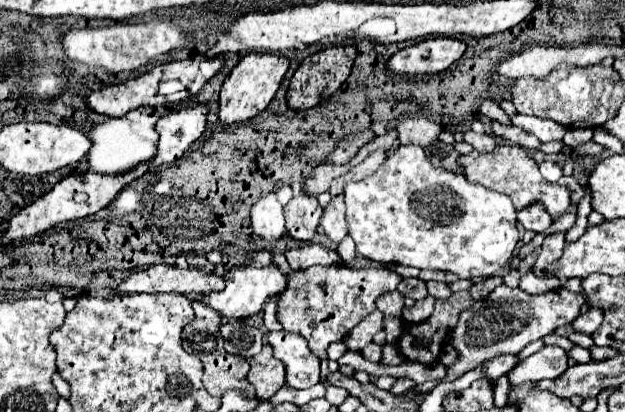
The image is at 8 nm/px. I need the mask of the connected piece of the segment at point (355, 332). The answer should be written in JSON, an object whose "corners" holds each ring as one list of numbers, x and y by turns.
{"corners":[[375,310,368,315,361,323,354,327,346,337,346,344,349,350,360,352,370,344,373,336,383,329,384,315]]}

